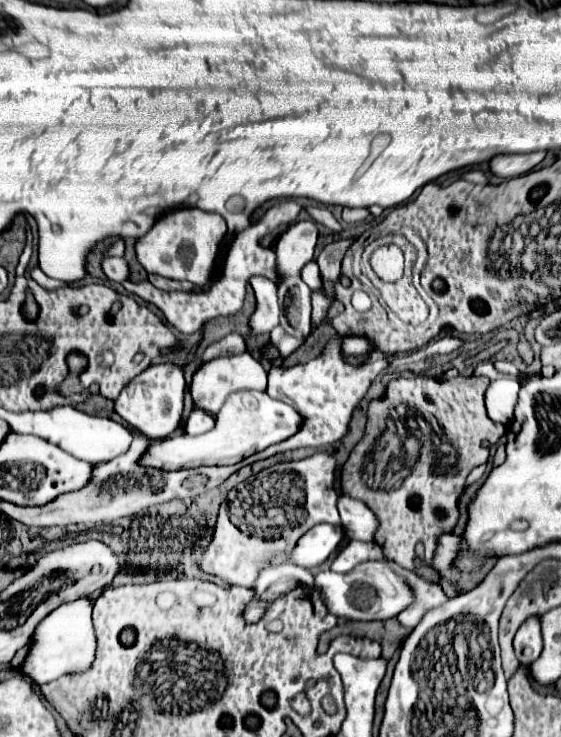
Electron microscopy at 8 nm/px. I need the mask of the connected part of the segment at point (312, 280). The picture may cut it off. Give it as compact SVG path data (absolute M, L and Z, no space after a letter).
M312 260L301 271L301 279L313 289L313 291L319 291L323 287L321 283L321 274L317 262Z

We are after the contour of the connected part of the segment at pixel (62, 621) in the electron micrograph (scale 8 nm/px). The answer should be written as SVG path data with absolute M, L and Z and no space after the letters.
M79 599L57 607L51 615L47 615L41 621L41 627L37 627L33 633L33 647L21 669L37 685L43 685L59 679L65 673L87 669L93 657L95 657L95 635L91 623L91 601Z

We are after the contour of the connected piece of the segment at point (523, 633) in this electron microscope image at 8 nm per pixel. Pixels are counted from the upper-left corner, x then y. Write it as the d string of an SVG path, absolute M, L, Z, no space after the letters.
M531 617L529 621L525 621L519 627L513 647L515 647L515 655L521 663L531 663L541 655L543 639L541 639L541 627L539 627L537 617Z

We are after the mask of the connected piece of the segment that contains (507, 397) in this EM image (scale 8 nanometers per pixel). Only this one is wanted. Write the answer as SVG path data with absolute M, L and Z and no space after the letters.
M503 377L491 381L487 389L487 413L493 421L509 425L513 421L513 411L519 399L521 383L513 377Z

